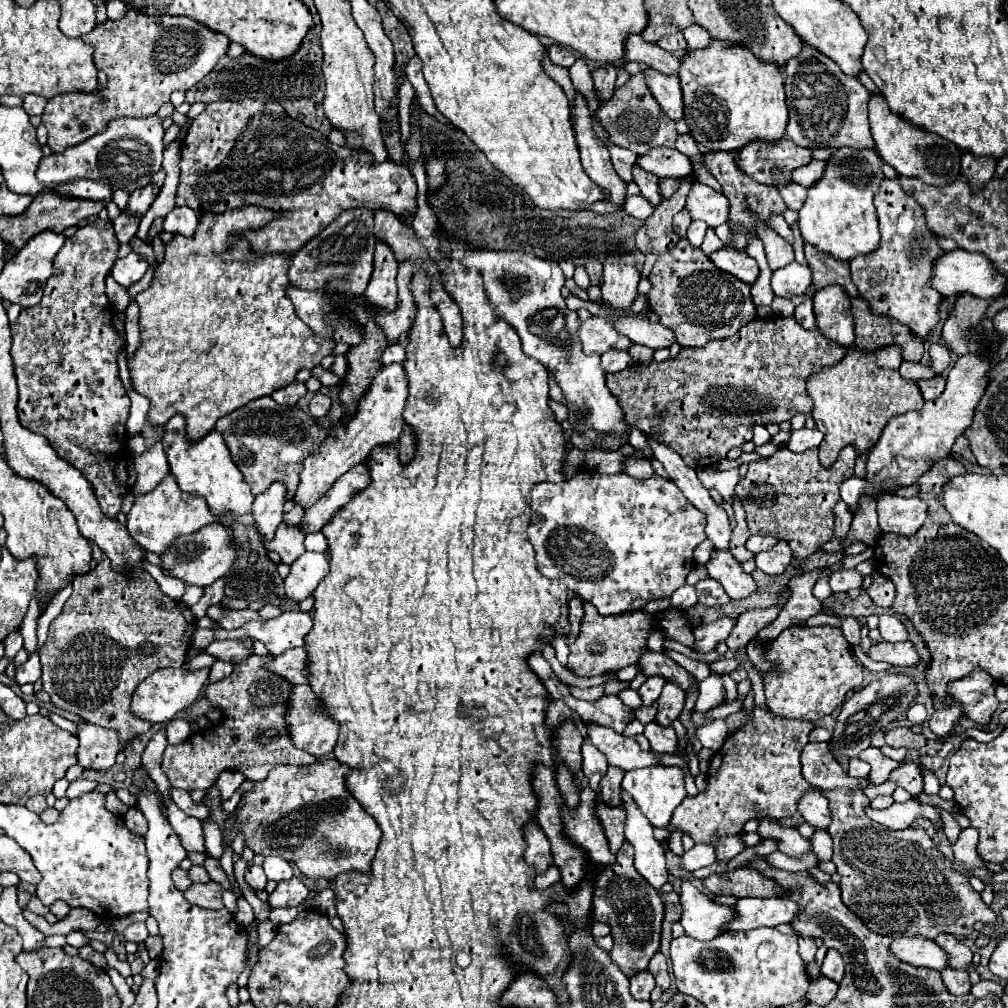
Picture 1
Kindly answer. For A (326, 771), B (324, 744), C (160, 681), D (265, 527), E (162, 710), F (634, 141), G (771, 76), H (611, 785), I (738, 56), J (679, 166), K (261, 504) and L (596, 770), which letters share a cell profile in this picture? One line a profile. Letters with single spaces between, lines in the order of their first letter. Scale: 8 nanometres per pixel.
A
B
C E
D K
F
G I
H
J
L

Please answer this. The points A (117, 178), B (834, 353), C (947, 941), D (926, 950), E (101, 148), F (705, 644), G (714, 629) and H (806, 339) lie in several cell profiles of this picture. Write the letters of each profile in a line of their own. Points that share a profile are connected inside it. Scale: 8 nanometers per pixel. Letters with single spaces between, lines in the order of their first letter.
A E
B H
C
D
F G

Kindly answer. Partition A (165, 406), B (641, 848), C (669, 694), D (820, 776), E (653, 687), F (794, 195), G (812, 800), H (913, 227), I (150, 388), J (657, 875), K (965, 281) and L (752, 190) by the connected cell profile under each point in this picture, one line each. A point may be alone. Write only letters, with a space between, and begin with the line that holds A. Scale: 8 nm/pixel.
A I
B J
C
D
E
F
G
H
K
L

